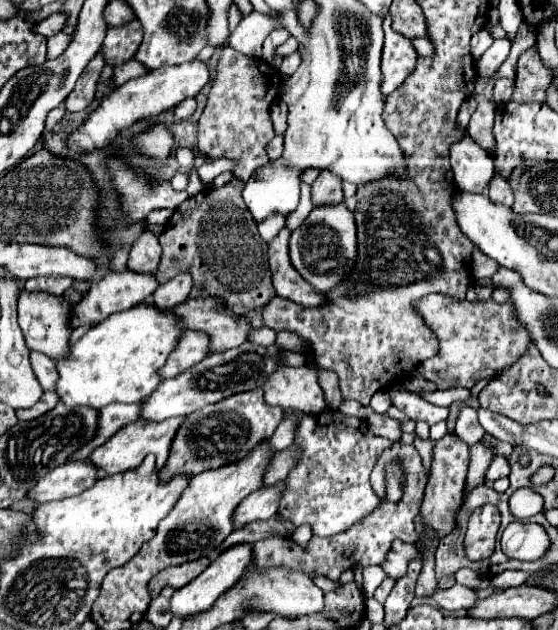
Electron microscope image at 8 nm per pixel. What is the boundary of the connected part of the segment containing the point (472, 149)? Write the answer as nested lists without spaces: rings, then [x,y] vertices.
[[[465,137],[451,145],[451,169],[455,183],[465,193],[485,193],[493,177],[493,157],[473,139]]]

